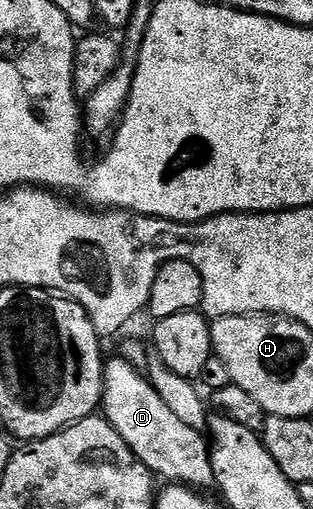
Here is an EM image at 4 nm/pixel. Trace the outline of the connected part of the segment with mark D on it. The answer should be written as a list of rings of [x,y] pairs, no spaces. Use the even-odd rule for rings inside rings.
[[[123,357],[109,358],[104,364],[102,415],[153,476],[161,475],[169,484],[193,489],[211,488],[215,484],[209,440],[178,421],[147,378]]]

